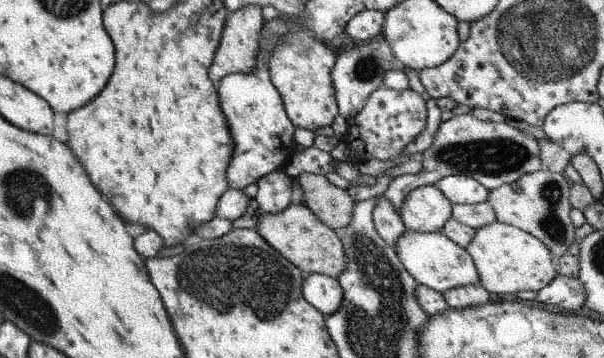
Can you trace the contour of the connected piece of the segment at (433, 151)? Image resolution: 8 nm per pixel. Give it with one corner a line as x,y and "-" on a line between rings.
470,113
448,116
442,120
432,135
430,147
422,152
422,168
416,174
393,178
383,193
399,214
406,194
418,186
434,185
440,178
460,174
476,180
488,192
516,181
524,174
542,169
539,160
538,141
529,133
520,131
503,122
481,122

